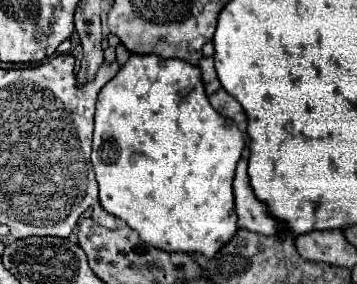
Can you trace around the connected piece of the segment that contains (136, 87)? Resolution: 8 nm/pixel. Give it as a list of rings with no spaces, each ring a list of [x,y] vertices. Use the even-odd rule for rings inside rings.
[[[131,54],[129,60],[125,62],[125,66],[119,68],[119,72],[101,88],[99,98],[97,98],[97,112],[95,112],[95,132],[93,132],[93,154],[91,154],[91,162],[95,166],[95,176],[99,182],[99,200],[101,206],[121,218],[123,222],[127,222],[133,230],[139,232],[141,240],[157,246],[165,252],[201,252],[207,258],[213,258],[215,252],[229,242],[229,238],[235,234],[237,230],[237,214],[233,212],[233,176],[235,176],[235,168],[237,162],[241,158],[245,150],[245,134],[237,128],[235,122],[219,116],[205,94],[203,88],[203,80],[201,80],[201,70],[197,66],[191,66],[183,60],[171,58],[159,58],[153,54]]]

